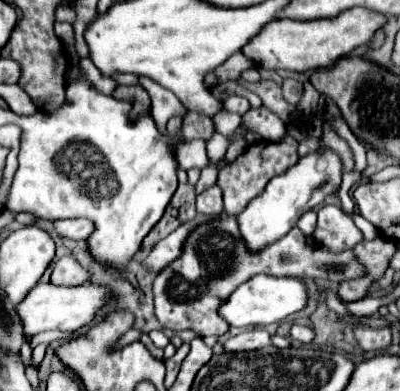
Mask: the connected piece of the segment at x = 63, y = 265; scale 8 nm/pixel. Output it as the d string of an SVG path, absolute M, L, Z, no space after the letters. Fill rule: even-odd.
M65 255L61 257L55 265L53 265L53 273L51 273L51 283L53 285L83 285L87 281L87 273L81 269L81 265L71 257Z

